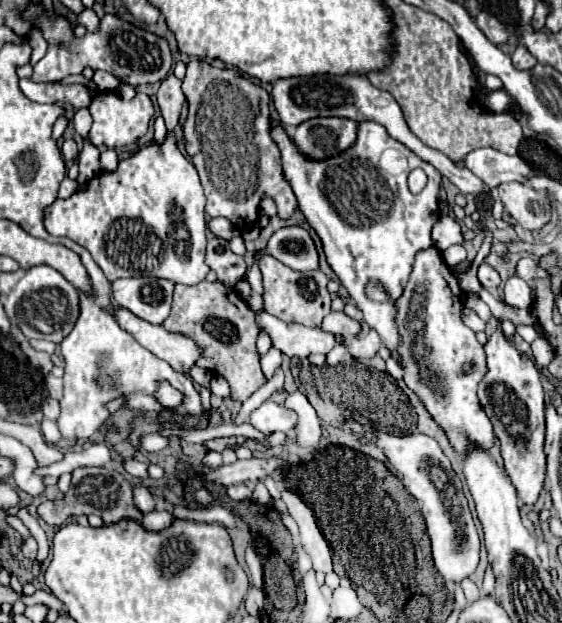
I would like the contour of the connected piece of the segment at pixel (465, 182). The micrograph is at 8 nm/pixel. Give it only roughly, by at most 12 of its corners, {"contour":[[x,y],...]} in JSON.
{"contour":[[365,74],[273,84],[283,124],[319,116],[371,120],[463,194],[490,195],[467,168],[427,148],[399,104]]}

